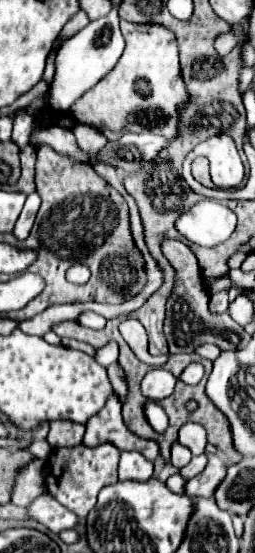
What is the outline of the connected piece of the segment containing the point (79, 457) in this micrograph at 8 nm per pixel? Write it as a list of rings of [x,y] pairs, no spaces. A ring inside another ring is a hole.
[[[79,444],[75,448],[57,448],[49,456],[49,466],[47,466],[47,476],[51,476],[51,482],[57,480],[55,486],[47,484],[49,494],[53,498],[57,498],[67,510],[75,512],[81,520],[85,520],[97,502],[99,490],[107,484],[117,482],[117,462],[119,462],[119,450],[111,444],[101,444],[97,448],[87,448],[83,444]],[[55,462],[59,462],[63,466],[61,476],[53,470]]]

